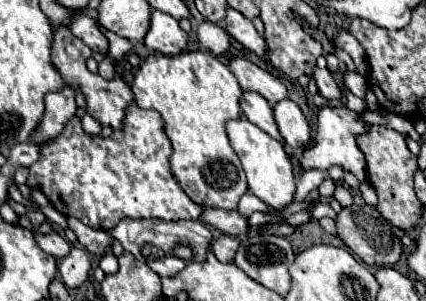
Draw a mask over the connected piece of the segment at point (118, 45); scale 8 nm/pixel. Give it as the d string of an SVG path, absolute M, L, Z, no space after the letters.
M100 26L100 30L102 30L102 34L106 34L106 38L108 38L108 42L110 42L108 56L114 60L114 64L120 62L120 60L124 58L124 54L128 54L128 50L132 48L132 44L130 44L126 38L122 38L122 36L118 36L118 34L110 32L110 30L104 30L102 26Z

